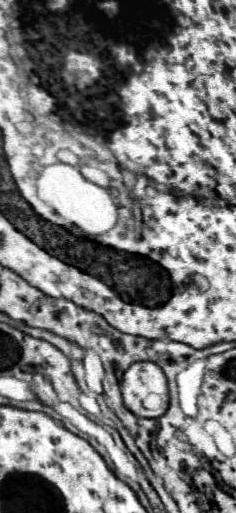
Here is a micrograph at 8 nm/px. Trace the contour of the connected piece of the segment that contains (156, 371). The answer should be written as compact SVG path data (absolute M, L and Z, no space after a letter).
M136 362L123 374L121 393L137 417L157 419L169 407L169 389L162 369L153 362Z

